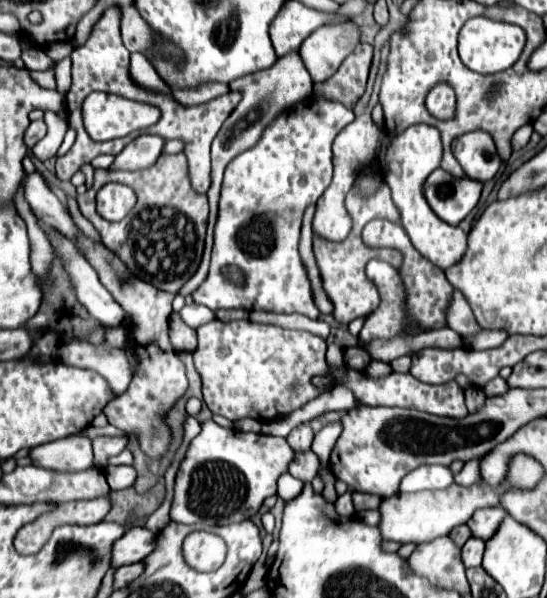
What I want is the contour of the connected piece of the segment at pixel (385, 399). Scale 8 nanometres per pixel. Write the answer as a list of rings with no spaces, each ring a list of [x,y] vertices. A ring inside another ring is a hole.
[[[347,369],[345,375],[349,377],[347,379],[349,389],[353,391],[355,399],[363,405],[419,409],[419,411],[427,411],[427,413],[439,415],[439,417],[465,417],[467,415],[463,389],[455,381],[447,381],[443,385],[427,385],[427,383],[421,383],[419,379],[415,379],[411,373],[391,373],[383,379],[369,379],[369,377],[365,377],[365,373],[353,371],[353,369]]]

